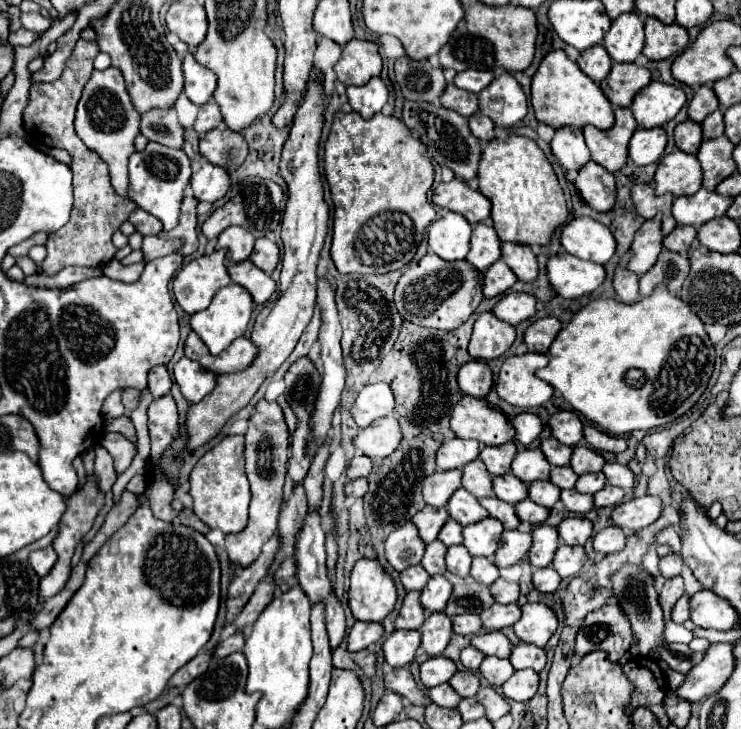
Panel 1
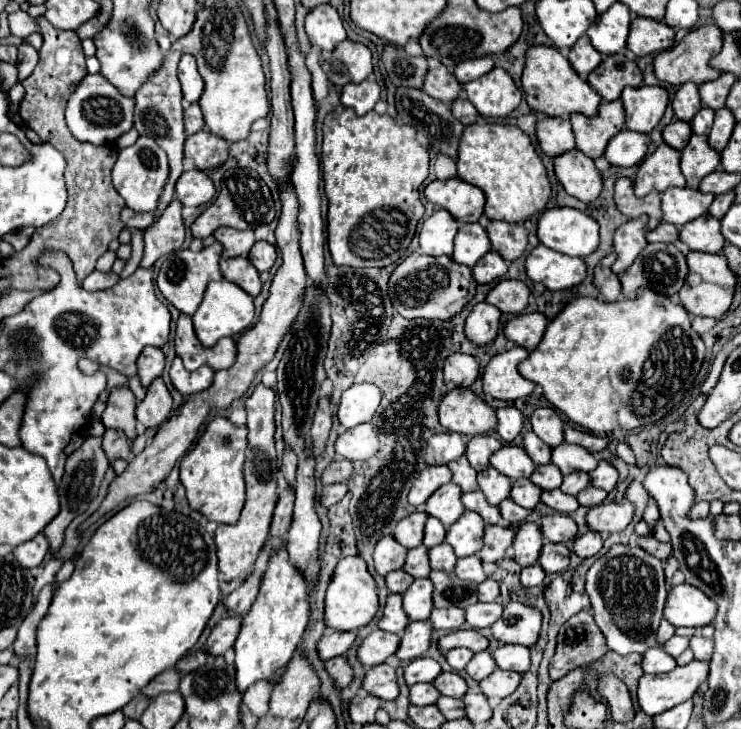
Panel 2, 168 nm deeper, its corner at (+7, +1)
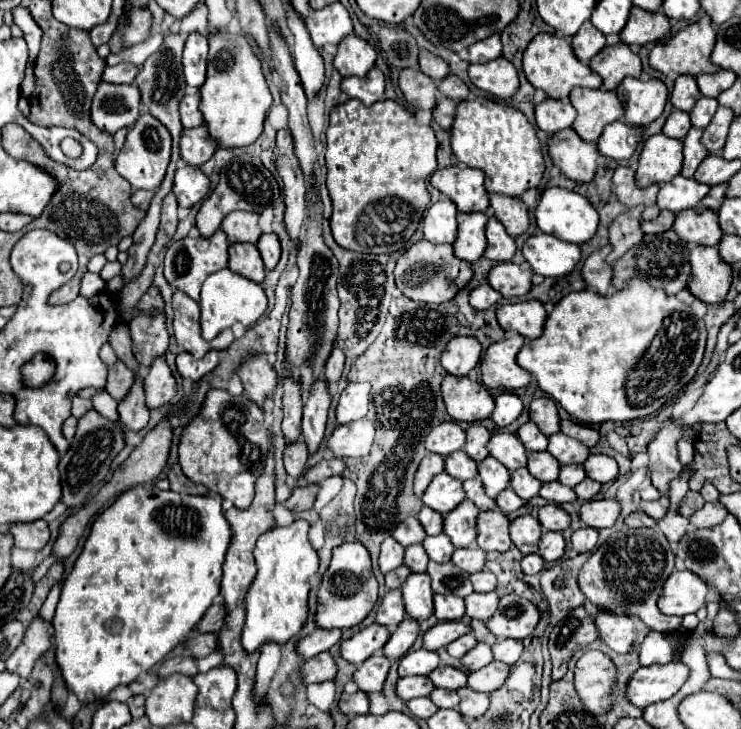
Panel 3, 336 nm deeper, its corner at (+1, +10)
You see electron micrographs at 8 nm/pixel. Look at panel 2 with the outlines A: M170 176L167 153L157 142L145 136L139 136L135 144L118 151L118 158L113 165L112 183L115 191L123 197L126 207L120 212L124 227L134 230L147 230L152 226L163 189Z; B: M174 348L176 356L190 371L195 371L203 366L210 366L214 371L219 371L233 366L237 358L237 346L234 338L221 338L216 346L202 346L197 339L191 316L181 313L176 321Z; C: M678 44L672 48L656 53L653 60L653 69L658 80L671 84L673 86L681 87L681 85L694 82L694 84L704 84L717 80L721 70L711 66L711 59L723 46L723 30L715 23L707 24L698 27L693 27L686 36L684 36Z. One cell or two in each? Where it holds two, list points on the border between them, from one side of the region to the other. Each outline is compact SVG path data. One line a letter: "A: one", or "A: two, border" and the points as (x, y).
A: two, border (126, 207), (137, 212), (152, 213)
B: one
C: one

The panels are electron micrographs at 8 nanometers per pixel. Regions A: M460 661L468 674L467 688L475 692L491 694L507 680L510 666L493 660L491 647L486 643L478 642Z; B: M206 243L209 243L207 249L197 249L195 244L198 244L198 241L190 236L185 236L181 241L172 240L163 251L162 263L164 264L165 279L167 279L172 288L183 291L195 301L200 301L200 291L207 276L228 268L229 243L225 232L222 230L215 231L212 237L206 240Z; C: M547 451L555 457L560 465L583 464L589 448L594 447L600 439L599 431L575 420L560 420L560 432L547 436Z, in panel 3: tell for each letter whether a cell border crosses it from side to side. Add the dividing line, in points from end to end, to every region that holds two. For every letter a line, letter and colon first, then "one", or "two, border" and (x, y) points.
A: two, border (494, 660), (480, 667), (467, 672)
B: one
C: two, border (560, 432), (562, 431), (568, 436), (579, 440), (588, 448)

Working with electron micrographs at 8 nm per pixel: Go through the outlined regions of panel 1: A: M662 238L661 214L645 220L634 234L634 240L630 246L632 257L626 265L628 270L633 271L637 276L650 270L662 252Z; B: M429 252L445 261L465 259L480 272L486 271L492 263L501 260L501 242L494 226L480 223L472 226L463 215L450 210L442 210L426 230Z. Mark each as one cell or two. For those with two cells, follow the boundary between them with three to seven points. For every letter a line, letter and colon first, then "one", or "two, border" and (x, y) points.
A: one
B: two, border (473, 226), (468, 244), (469, 249), (465, 254), (465, 258)

